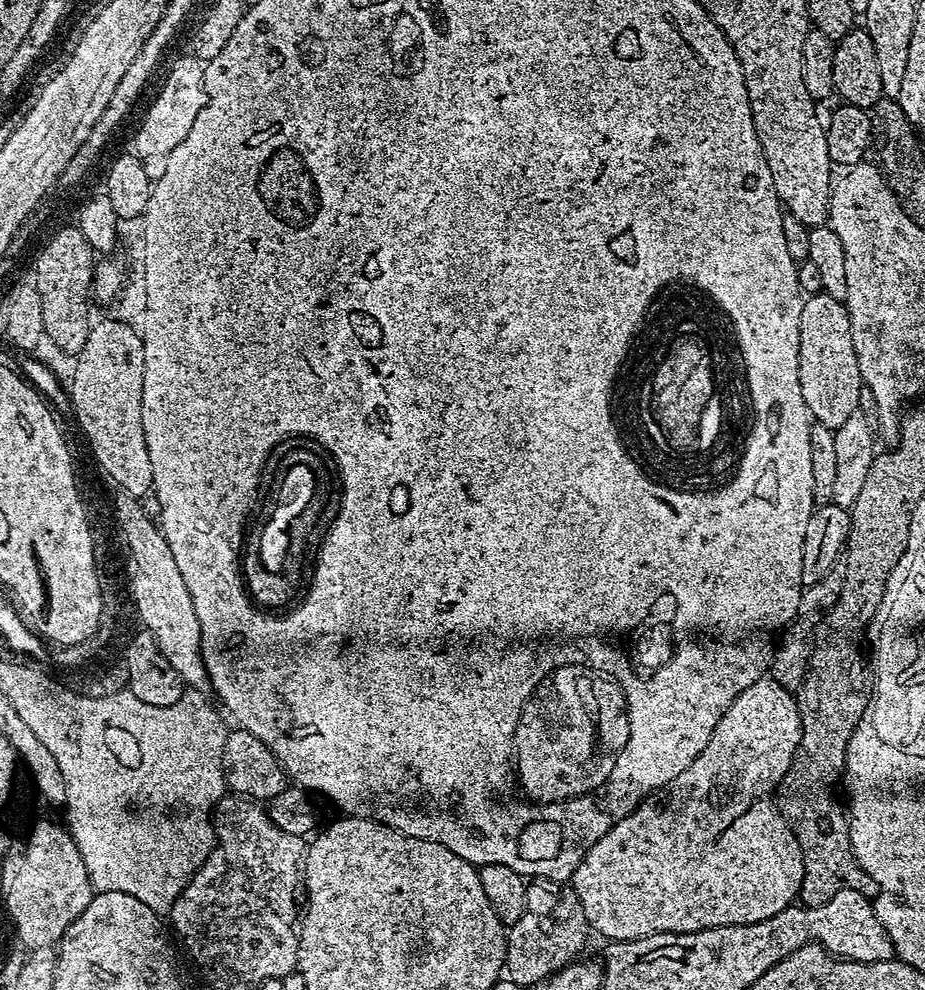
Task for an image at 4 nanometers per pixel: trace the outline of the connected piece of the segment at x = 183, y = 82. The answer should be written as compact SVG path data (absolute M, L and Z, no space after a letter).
M185 54L180 56L172 64L160 93L152 100L144 121L136 128L136 137L132 140L131 155L142 162L146 169L146 178L157 180L166 174L166 166L170 159L170 153L186 138L190 126L194 126L194 118L204 108L204 64L197 56Z

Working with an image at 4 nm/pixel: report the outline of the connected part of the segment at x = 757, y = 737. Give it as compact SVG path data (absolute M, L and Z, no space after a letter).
M761 678L754 682L754 686L742 690L742 694L738 694L734 702L720 715L720 721L714 726L702 754L698 754L698 758L694 758L694 762L690 762L690 766L686 766L686 770L682 770L682 774L678 774L678 778L674 778L667 788L644 797L631 811L621 815L612 829L602 834L602 838L598 838L598 842L594 842L588 848L578 870L574 870L570 887L576 892L582 904L589 929L593 933L601 932L608 942L641 940L663 932L701 932L707 928L721 928L727 924L753 924L774 918L774 914L793 907L802 886L804 859L794 834L777 811L774 793L786 770L790 770L790 762L799 744L800 706L797 697L791 691L784 689L771 678Z

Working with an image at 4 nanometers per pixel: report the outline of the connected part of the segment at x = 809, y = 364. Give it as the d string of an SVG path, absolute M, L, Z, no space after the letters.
M825 290L809 295L802 306L802 318L798 322L798 382L802 386L802 402L806 402L808 407L808 415L813 421L827 428L835 430L838 426L842 426L842 422L846 422L846 418L850 418L850 414L854 414L860 407L860 392L864 387L864 379L858 370L858 354L854 354L854 338L850 334L850 314L848 313L847 303L843 299L840 300L836 296L831 296L831 291Z

